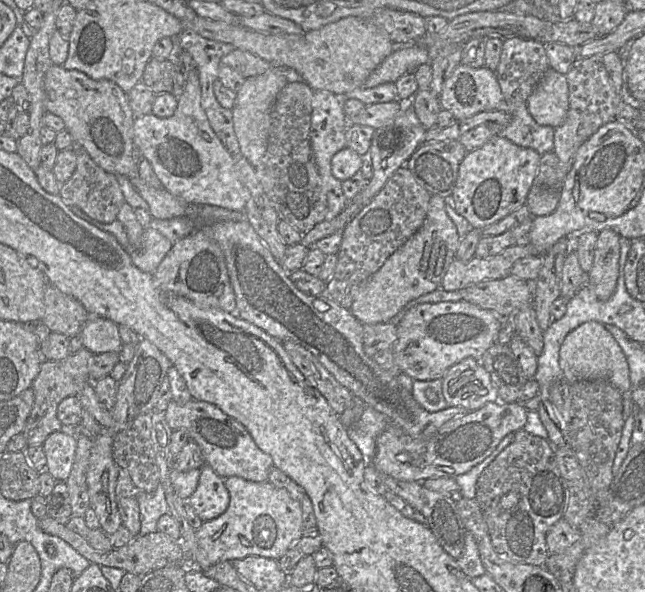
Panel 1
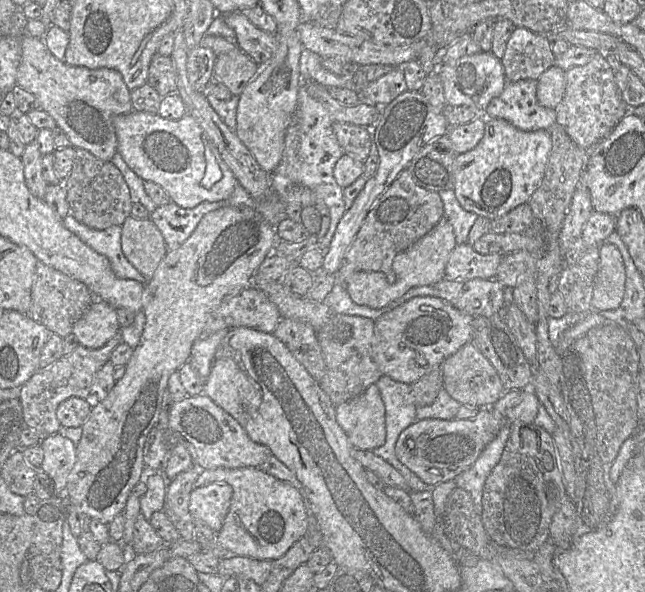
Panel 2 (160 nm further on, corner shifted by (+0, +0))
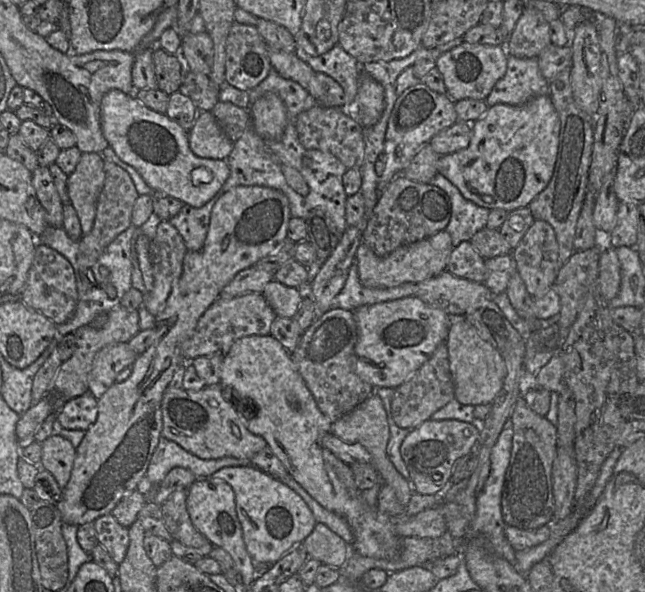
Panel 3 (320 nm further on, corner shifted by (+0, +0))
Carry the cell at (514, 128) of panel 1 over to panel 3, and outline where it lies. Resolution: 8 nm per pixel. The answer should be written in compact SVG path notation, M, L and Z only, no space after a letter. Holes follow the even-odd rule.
M507 54L506 72L493 86L485 102L489 107L500 103L516 106L542 95L550 96L550 86L540 72L537 58Z

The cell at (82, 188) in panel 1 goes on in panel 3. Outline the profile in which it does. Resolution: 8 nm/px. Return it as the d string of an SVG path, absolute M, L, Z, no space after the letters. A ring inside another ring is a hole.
M107 158L104 159L105 182L98 197L96 216L93 228L89 234L80 239L80 252L78 263L81 272L87 274L87 270L97 262L108 245L130 225L132 225L132 212L134 204L139 196L130 175L120 166Z

